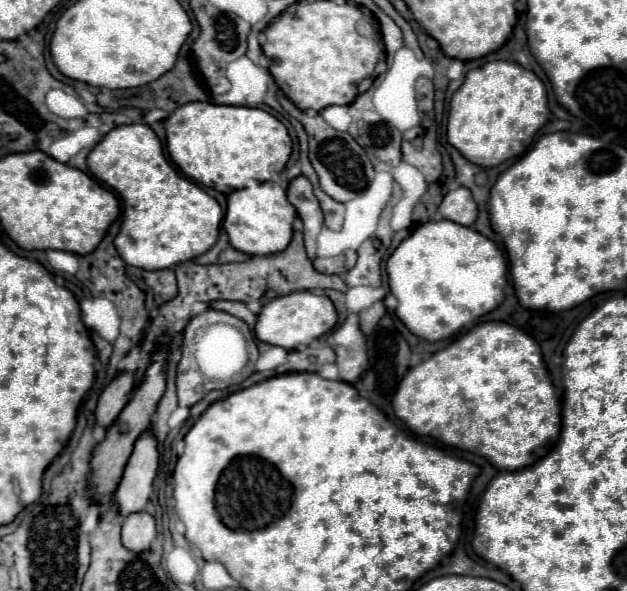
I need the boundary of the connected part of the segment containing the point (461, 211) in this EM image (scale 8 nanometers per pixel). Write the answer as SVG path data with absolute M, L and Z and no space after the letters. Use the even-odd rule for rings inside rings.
M459 187L445 195L443 203L439 205L439 213L443 219L449 219L463 227L471 227L477 219L477 205L471 197L471 191L465 187Z

